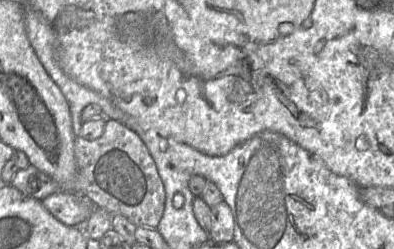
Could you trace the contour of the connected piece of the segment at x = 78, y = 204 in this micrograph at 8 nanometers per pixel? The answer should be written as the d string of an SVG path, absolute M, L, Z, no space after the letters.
M62 190L47 196L42 204L64 225L77 227L87 221L95 208L88 197Z

